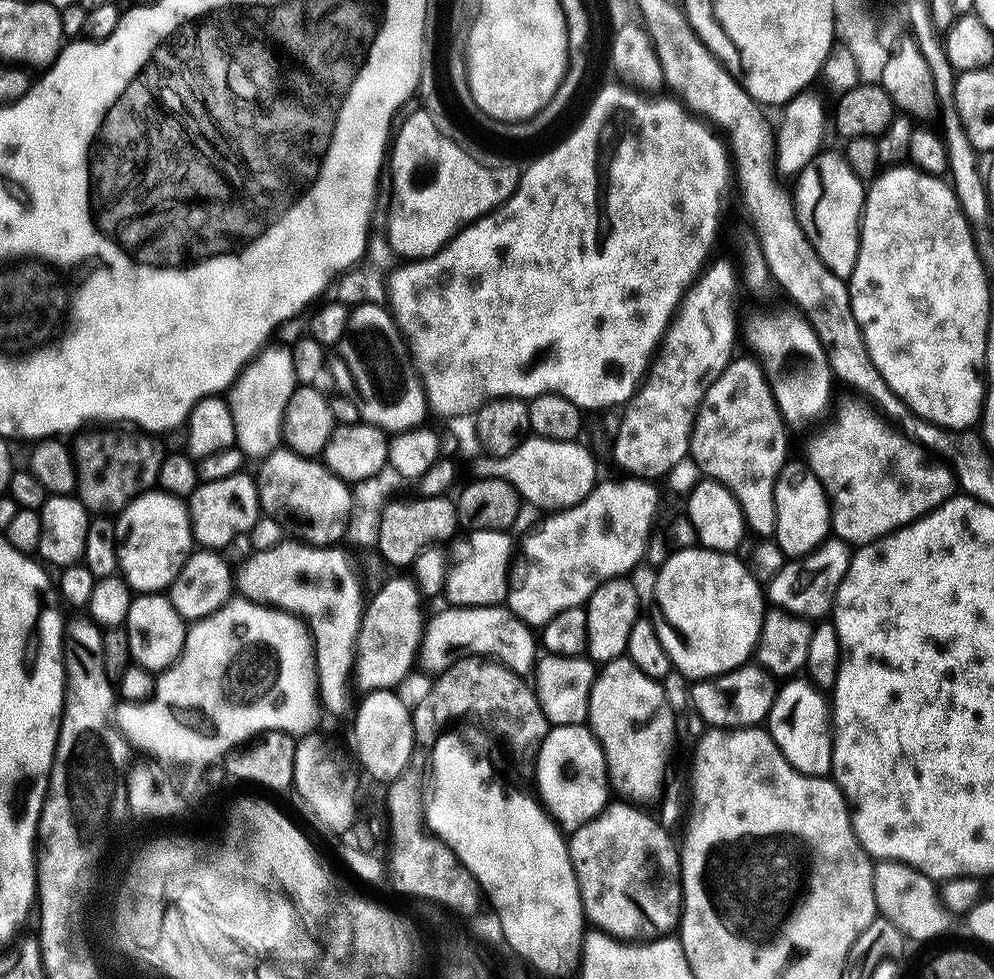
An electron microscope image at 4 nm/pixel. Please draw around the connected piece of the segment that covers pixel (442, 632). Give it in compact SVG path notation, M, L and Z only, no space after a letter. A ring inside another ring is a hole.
M444 606L441 612L427 617L420 638L418 668L422 673L445 672L455 660L465 655L495 658L520 676L527 677L535 669L538 659L538 640L533 629L521 622L506 606L462 608ZM537 648L537 652L536 652Z

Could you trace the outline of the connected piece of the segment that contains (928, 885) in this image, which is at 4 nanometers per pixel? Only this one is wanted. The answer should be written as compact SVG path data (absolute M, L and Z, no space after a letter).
M897 860L873 863L872 873L877 913L898 926L900 933L909 941L932 940L947 930L950 914L944 909L937 885L929 876Z

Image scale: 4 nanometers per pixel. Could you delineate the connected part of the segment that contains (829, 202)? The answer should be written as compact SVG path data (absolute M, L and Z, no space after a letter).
M821 150L795 177L797 220L819 258L838 278L847 281L854 274L860 249L860 221L864 214L865 181L850 170L839 151Z

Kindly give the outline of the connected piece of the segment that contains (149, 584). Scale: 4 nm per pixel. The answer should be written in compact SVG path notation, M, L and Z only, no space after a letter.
M149 490L141 496L135 496L115 517L115 521L119 575L124 577L133 593L163 593L194 551L187 503L168 492Z

